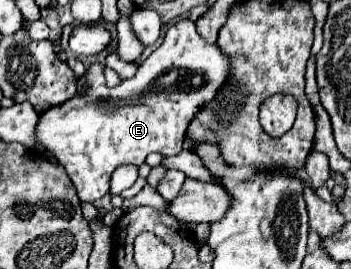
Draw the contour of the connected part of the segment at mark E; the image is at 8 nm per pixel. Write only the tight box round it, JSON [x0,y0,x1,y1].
[34,19,228,203]

